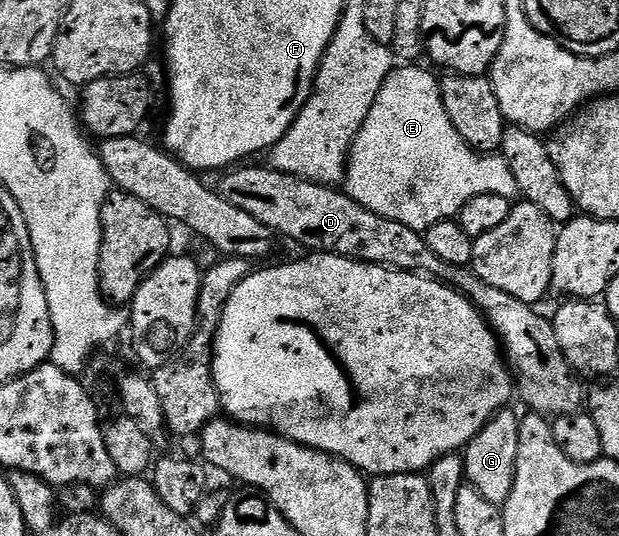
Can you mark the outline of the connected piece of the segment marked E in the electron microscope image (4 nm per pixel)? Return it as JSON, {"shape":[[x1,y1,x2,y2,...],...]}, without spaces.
{"shape":[[421,65,398,66,387,81,383,81,383,89,379,89,379,97,375,97,375,105,371,105,371,113,367,113,367,121,363,121,363,129,359,129,349,151,343,190,356,203,363,205,363,209,371,209,371,213,379,217,399,221,399,225,407,225,407,229,422,233,440,219,456,217,471,197,495,193,510,201,518,198,515,177,511,177,511,169,507,169,505,160,500,154,474,151,465,144,455,125,451,125,451,117,447,117,438,76,424,71]]}

